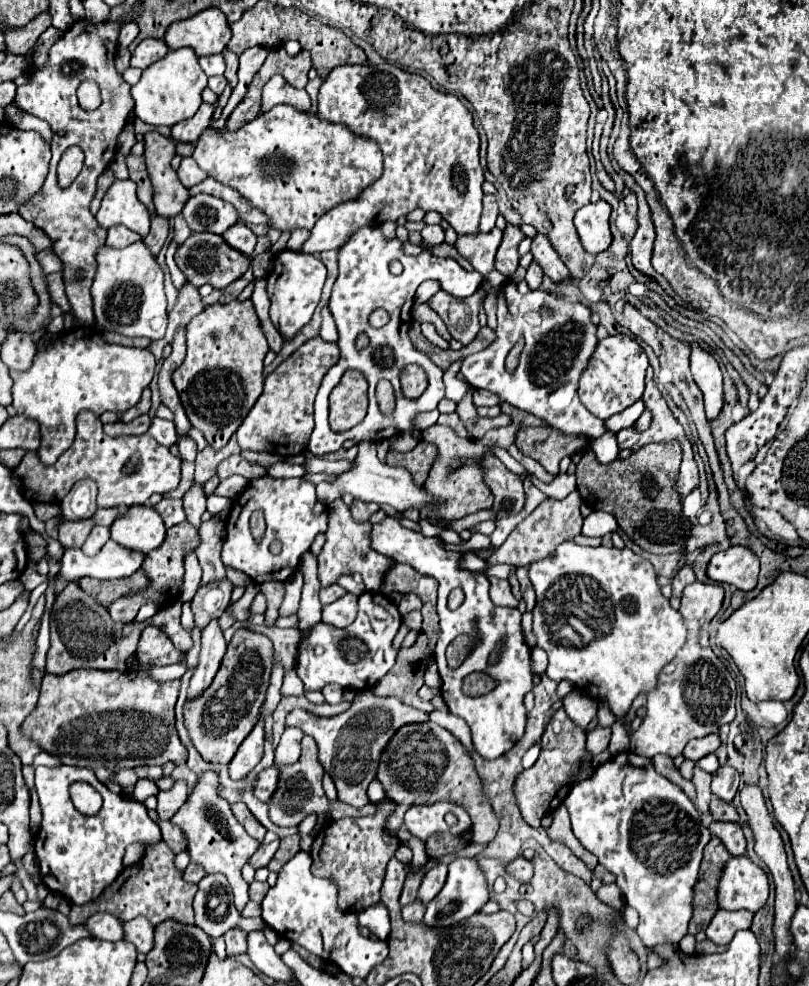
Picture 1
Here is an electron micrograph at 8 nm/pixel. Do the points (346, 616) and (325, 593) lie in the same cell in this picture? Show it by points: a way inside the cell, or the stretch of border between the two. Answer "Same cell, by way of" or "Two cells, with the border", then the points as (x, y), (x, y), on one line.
Two cells, with the border (323, 606), (327, 606), (328, 604), (335, 602), (336, 600), (338, 600), (338, 598), (344, 596), (344, 594), (346, 594), (347, 591)

